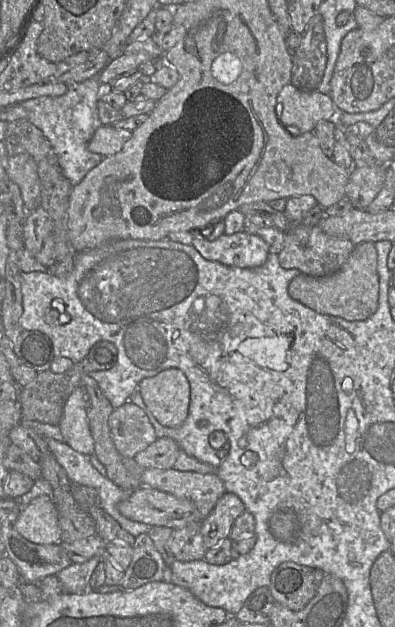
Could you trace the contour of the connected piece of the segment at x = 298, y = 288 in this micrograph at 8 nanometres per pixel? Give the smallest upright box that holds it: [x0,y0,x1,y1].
[288,242,379,321]

